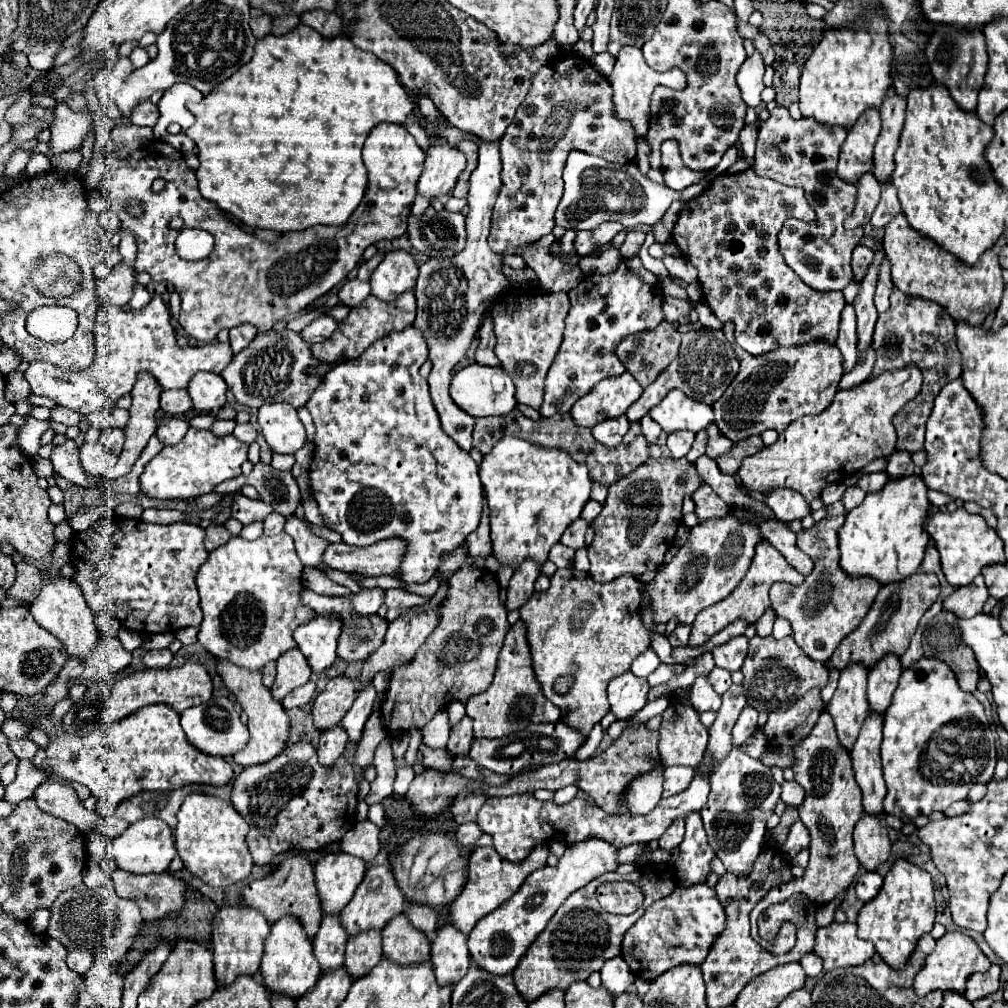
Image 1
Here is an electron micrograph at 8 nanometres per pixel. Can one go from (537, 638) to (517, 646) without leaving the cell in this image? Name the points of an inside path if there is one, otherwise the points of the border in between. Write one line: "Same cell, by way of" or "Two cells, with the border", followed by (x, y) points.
Two cells, with the border (520, 622), (525, 624), (535, 679), (539, 682), (543, 695), (561, 710), (561, 715)

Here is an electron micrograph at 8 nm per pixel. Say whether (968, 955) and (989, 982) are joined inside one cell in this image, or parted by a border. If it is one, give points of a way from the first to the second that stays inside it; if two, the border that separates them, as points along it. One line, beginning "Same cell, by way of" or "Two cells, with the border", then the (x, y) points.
Two cells, with the border (964, 994), (966, 991), (966, 984), (969, 980), (969, 977), (980, 972), (988, 971), (992, 967), (992, 965)

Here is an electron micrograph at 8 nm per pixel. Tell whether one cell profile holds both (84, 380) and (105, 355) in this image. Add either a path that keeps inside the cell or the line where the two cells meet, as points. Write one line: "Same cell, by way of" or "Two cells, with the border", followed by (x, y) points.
Same cell, by way of (96, 369)

